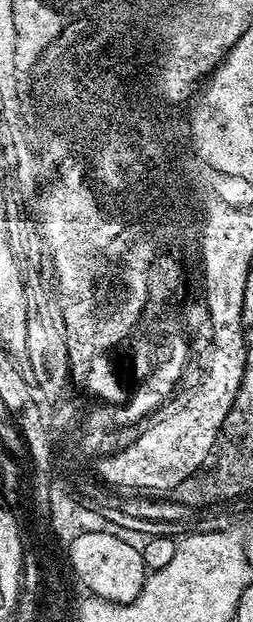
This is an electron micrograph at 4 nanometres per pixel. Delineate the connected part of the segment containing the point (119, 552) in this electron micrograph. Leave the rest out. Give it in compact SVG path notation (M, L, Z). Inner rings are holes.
M83 530L69 541L68 546L70 546L69 571L81 574L86 584L90 584L95 597L110 600L113 604L127 604L138 597L148 575L139 548L128 546L120 538L116 538L116 534Z

